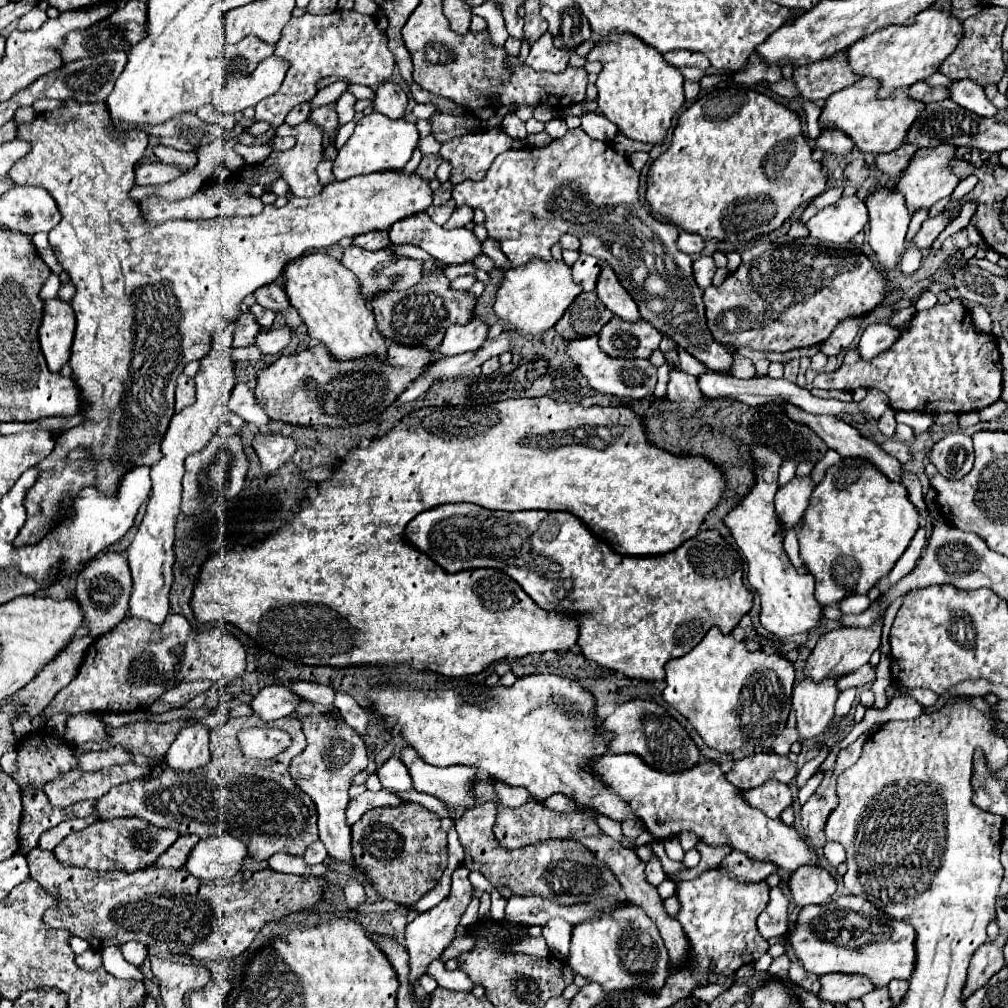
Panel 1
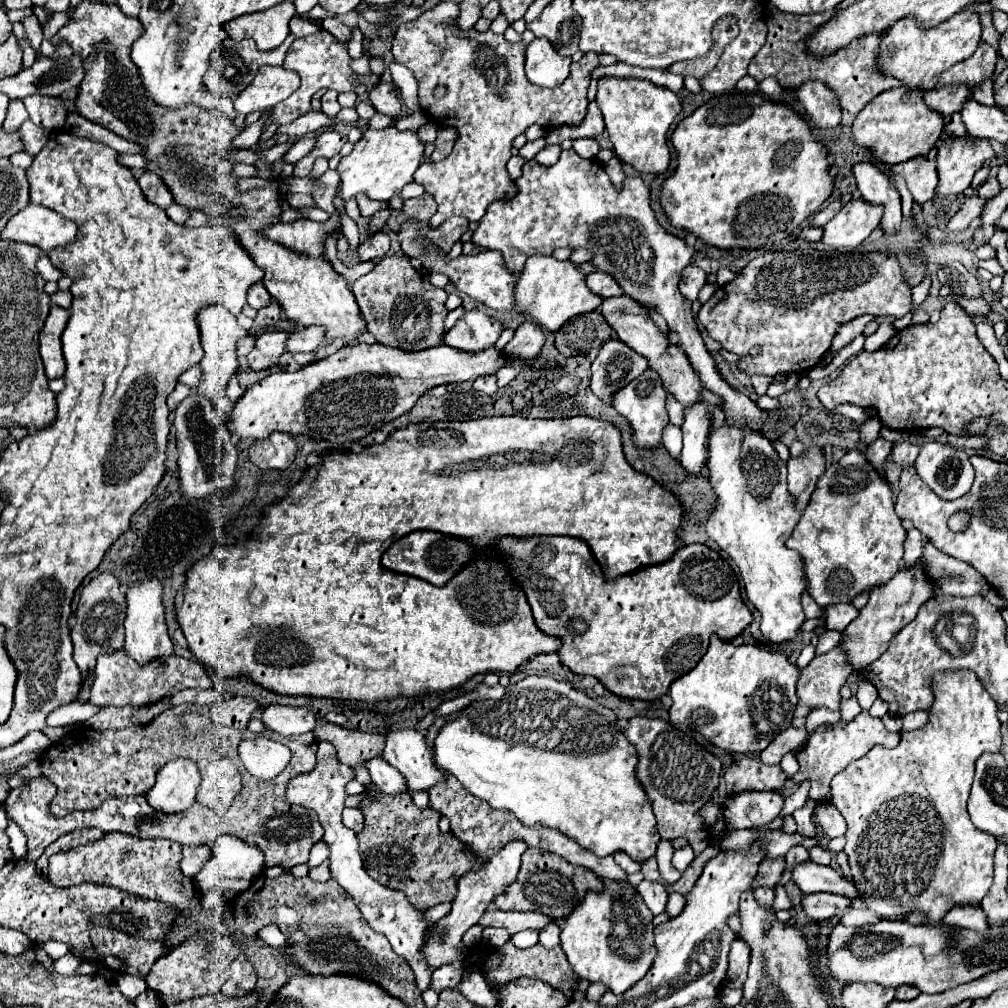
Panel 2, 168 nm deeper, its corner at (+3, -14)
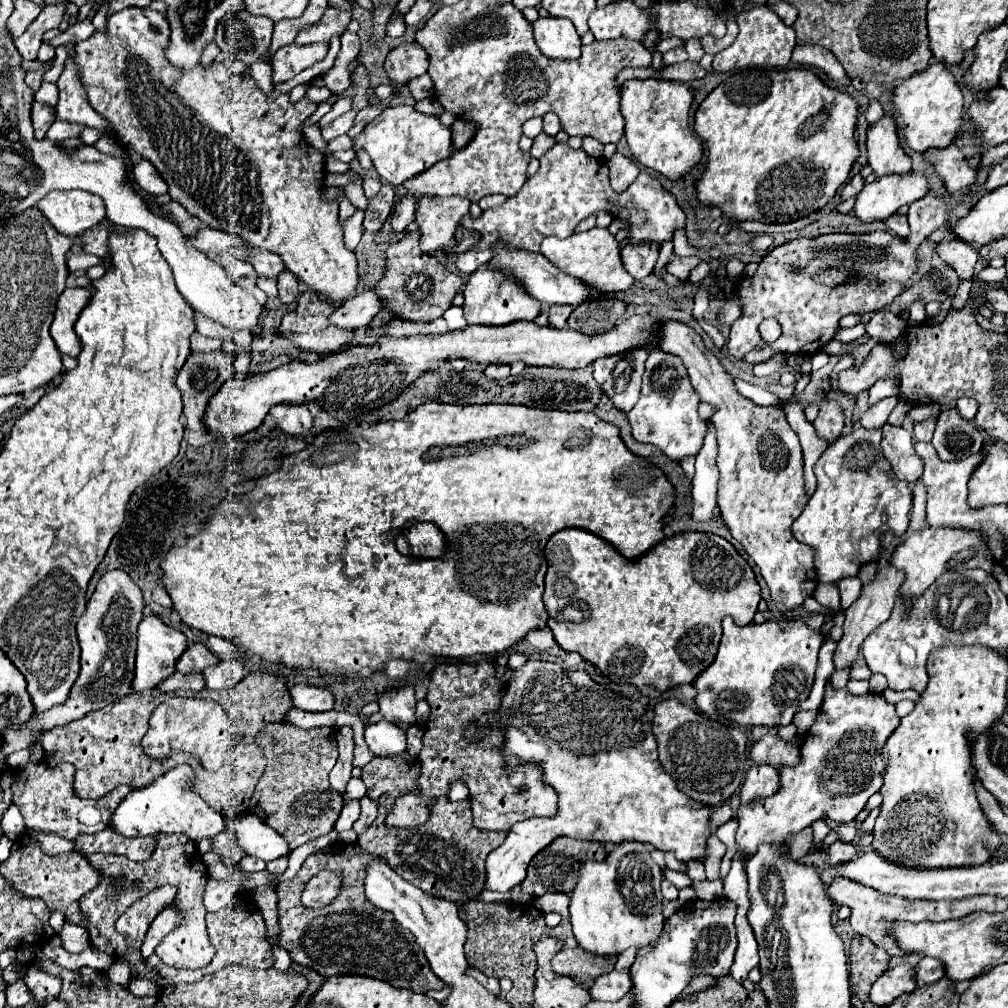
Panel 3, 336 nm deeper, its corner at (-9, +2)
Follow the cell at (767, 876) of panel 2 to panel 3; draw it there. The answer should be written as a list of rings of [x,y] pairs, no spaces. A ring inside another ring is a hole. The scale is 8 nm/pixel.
[[[804,828],[802,832],[794,834],[790,840],[788,840],[788,846],[790,846],[790,856],[792,860],[800,860],[804,858],[808,852],[810,852],[810,846],[812,846],[812,828]]]

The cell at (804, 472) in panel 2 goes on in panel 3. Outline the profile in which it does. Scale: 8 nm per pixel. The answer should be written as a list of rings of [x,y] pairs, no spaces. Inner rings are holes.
[[[826,398],[822,404],[820,404],[820,412],[818,412],[818,418],[814,420],[814,426],[816,426],[816,432],[826,438],[828,442],[836,440],[844,428],[844,410],[842,406],[838,406],[838,402]]]

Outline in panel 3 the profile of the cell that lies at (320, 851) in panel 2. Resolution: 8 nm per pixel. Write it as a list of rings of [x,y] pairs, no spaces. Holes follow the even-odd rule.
[[[346,800],[342,812],[340,812],[340,818],[334,826],[336,832],[344,832],[344,830],[350,830],[352,824],[358,820],[360,816],[360,800]]]

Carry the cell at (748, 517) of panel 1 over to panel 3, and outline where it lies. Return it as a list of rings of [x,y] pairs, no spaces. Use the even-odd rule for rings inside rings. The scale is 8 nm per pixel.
[[[664,324],[664,344],[660,344],[660,350],[678,354],[688,368],[688,376],[696,392],[700,392],[700,398],[718,406],[712,422],[718,440],[718,506],[726,526],[762,570],[778,608],[786,612],[802,606],[804,598],[814,594],[818,582],[812,548],[800,544],[790,530],[792,522],[808,504],[804,492],[804,458],[796,432],[790,428],[786,414],[780,408],[758,406],[736,392],[732,376],[688,324]]]

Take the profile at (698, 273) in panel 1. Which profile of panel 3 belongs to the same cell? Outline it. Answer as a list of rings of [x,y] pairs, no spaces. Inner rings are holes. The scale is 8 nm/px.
[[[674,254],[674,256],[670,258],[670,262],[666,264],[666,270],[668,270],[670,274],[674,274],[676,278],[686,280],[688,274],[690,274],[690,270],[692,270],[696,264],[700,264],[700,260],[698,260],[696,256],[686,256],[686,258],[682,258],[682,256],[676,256],[676,254]]]

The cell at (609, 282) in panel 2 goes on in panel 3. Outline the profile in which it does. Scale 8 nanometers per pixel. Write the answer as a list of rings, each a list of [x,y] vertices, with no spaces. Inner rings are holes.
[[[644,240],[638,244],[626,244],[622,248],[622,262],[628,268],[628,272],[638,282],[642,282],[646,276],[652,274],[654,264],[658,260],[658,252],[660,252],[660,246],[650,240]]]

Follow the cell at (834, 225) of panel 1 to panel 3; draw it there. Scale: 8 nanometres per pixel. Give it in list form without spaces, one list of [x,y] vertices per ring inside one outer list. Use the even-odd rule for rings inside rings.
[[[922,172],[888,174],[862,188],[854,206],[856,218],[862,222],[884,220],[900,206],[908,206],[928,192],[928,178]]]

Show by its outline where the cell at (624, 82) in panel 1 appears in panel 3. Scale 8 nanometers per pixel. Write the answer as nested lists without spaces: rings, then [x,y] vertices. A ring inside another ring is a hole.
[[[628,80],[622,84],[622,116],[626,120],[626,140],[630,146],[632,156],[646,168],[656,170],[658,174],[666,176],[672,182],[682,180],[696,164],[702,160],[702,142],[694,138],[692,130],[688,128],[688,112],[692,104],[692,92],[688,84],[672,82],[672,80]]]

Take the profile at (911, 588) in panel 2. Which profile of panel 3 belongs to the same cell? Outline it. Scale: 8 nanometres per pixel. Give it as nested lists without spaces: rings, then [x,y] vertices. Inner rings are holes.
[[[922,528],[906,536],[906,540],[896,548],[892,556],[892,564],[906,572],[906,582],[900,588],[900,594],[904,600],[912,600],[914,596],[920,596],[938,576],[942,576],[948,570],[968,570],[968,568],[984,568],[986,572],[992,570],[990,566],[990,550],[988,542],[984,540],[984,534],[980,530],[968,530],[968,528]]]

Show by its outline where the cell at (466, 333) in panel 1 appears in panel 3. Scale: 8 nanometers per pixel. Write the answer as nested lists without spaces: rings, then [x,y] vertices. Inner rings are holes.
[[[488,264],[478,266],[464,284],[464,318],[468,324],[486,324],[486,326],[506,326],[516,320],[534,320],[542,304],[538,300],[532,300],[528,292],[512,280],[512,276],[506,276],[502,272],[496,272]]]

